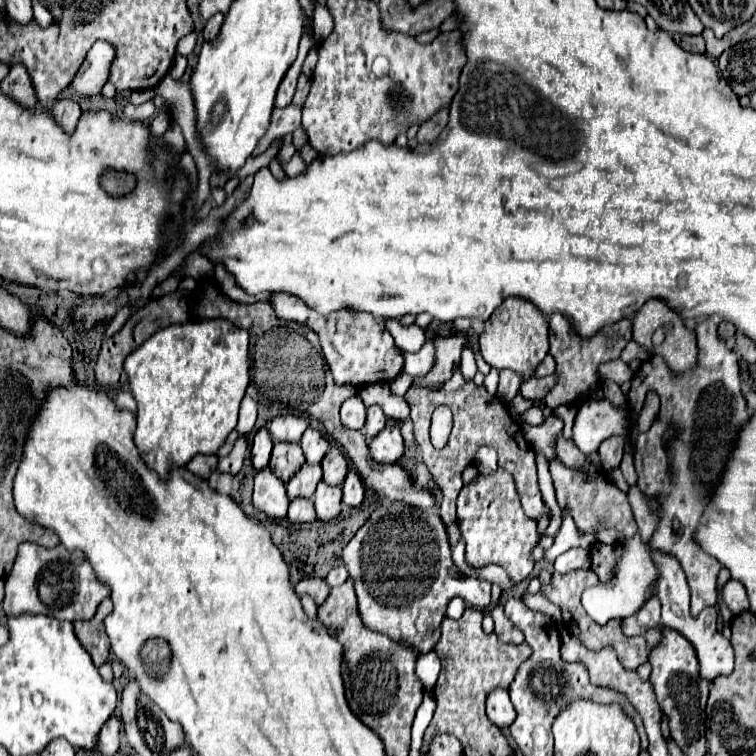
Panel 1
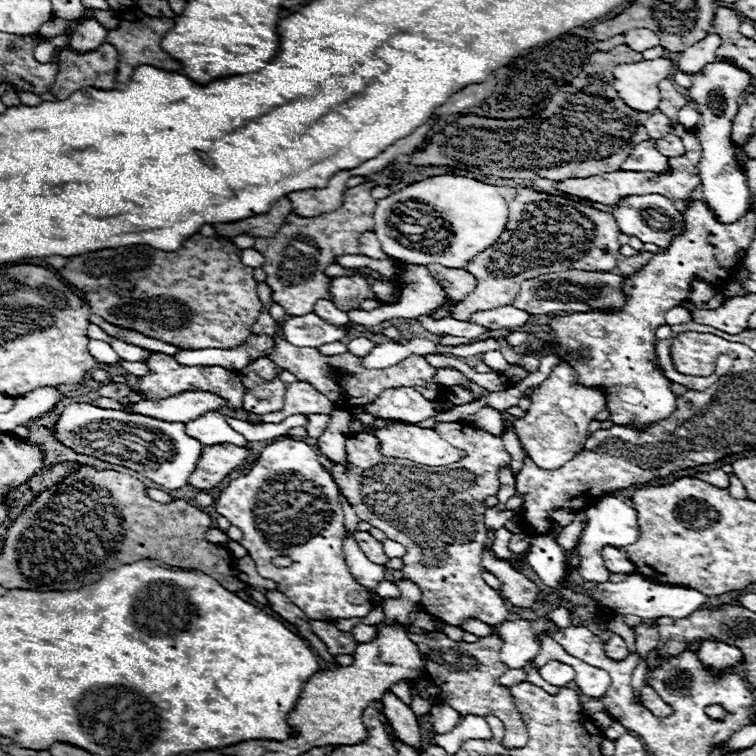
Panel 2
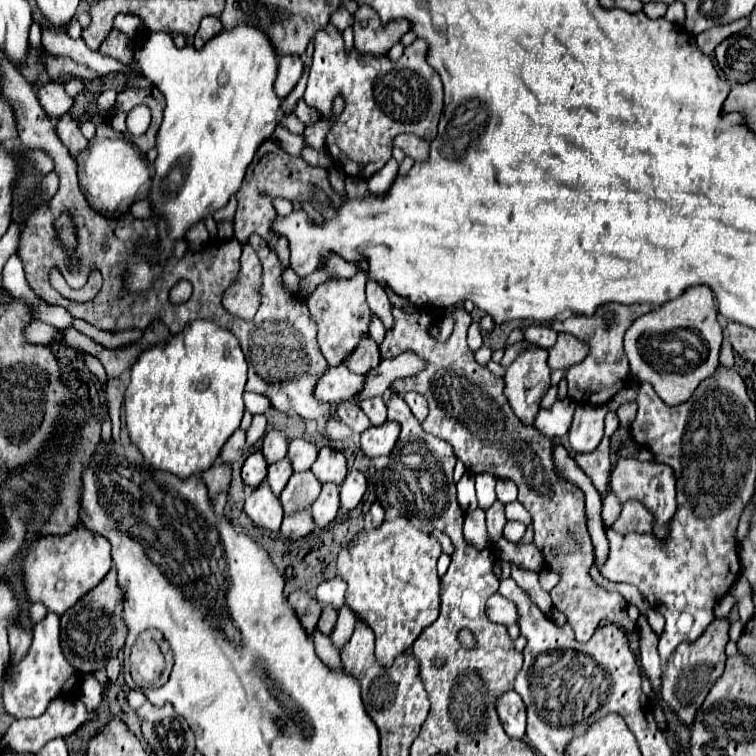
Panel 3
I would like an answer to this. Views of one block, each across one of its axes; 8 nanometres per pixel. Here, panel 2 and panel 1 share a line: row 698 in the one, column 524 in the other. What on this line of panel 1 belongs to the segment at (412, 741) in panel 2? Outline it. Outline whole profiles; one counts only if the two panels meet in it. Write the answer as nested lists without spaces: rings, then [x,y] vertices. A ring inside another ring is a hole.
[[[556,374],[546,376],[546,378],[528,378],[520,386],[520,396],[526,400],[532,400],[532,402],[540,402],[550,392],[554,382],[556,382]]]

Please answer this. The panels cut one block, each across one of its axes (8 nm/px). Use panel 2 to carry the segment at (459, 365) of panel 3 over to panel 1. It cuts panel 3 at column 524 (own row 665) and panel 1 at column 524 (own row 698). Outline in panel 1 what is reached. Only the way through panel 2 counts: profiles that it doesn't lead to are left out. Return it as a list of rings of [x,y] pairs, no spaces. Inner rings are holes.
[[[460,370],[444,382],[444,386],[438,388],[428,388],[428,386],[410,386],[406,392],[406,400],[410,404],[410,418],[414,422],[414,440],[420,446],[422,452],[422,462],[426,464],[432,480],[438,484],[442,490],[444,498],[440,504],[440,518],[446,522],[446,526],[456,522],[456,498],[462,490],[462,470],[472,464],[474,454],[478,452],[480,446],[490,446],[498,452],[498,466],[508,470],[518,486],[518,494],[522,500],[524,514],[530,518],[538,518],[540,514],[548,512],[548,506],[542,500],[542,494],[538,490],[538,478],[536,478],[536,460],[534,460],[534,450],[532,446],[524,440],[520,432],[520,424],[516,424],[508,408],[502,400],[496,396],[490,396],[484,386],[476,388],[472,382],[466,382],[460,374]],[[436,406],[448,406],[454,414],[454,428],[450,434],[448,444],[442,450],[436,450],[430,442],[430,418]]]

